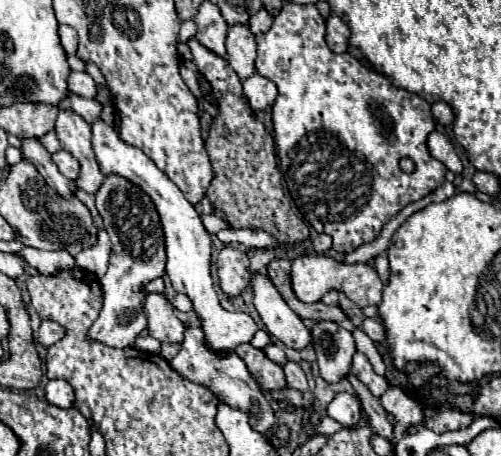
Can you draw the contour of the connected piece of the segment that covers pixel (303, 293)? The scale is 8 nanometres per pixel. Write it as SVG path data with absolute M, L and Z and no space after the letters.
M316 255L316 257L296 257L292 261L292 289L296 297L302 303L316 303L320 297L330 291L344 291L350 301L354 301L358 307L368 307L368 305L380 305L382 289L384 283L378 279L376 269L370 263L356 263L356 265L344 265L340 261L334 261L332 257L326 255Z

